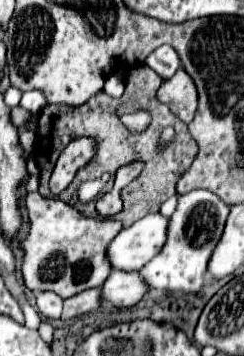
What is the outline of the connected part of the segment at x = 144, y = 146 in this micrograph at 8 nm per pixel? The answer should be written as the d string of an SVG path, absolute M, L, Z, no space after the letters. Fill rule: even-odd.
M133 67L129 71L129 81L123 93L123 99L111 99L105 91L99 91L97 95L93 95L87 103L83 103L83 107L55 107L55 105L47 105L41 111L41 121L39 121L39 131L37 131L37 143L35 143L35 159L41 167L41 185L39 185L39 193L45 197L51 197L53 193L49 191L47 183L49 177L53 173L55 167L55 159L57 155L67 147L67 143L71 143L75 137L83 137L89 135L97 141L97 155L91 159L89 165L85 165L83 169L77 171L75 181L59 195L61 201L73 205L75 209L79 209L85 217L91 215L93 211L89 207L81 207L77 201L77 187L87 181L87 179L95 179L101 177L101 171L107 171L111 175L111 181L107 183L107 189L113 187L113 177L115 171L119 167L125 167L133 161L141 161L143 163L143 171L137 177L137 181L129 183L127 187L123 187L121 191L121 199L123 199L123 211L119 215L115 215L123 227L133 225L137 219L141 219L143 215L151 213L151 211L159 211L161 203L167 201L169 197L173 197L175 185L179 181L179 177L191 167L195 155L197 155L197 143L189 137L187 125L175 115L171 113L171 109L167 105L163 105L157 97L155 97L155 85L159 85L161 79L155 77L155 73L149 67ZM135 109L147 109L153 113L153 123L149 125L149 129L141 135L131 135L123 123L121 123L121 115L123 113L133 113ZM159 121L173 121L175 127L175 141L167 147L163 147L163 151L159 149L159 141L161 141L161 133L165 127L159 127Z

